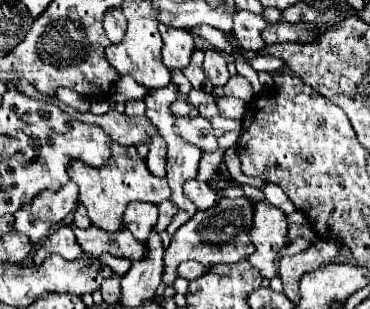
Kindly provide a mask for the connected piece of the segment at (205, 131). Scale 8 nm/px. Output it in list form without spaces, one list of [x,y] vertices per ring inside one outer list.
[[[175,116],[175,132],[179,132],[179,136],[183,136],[183,140],[187,140],[189,144],[199,146],[203,152],[211,154],[219,148],[213,126],[203,116]]]

